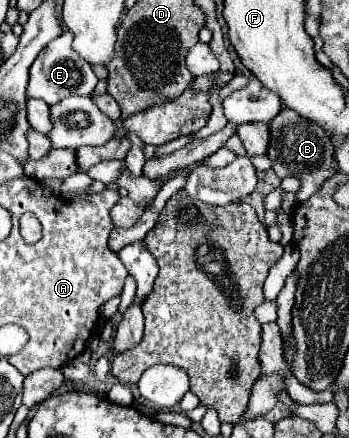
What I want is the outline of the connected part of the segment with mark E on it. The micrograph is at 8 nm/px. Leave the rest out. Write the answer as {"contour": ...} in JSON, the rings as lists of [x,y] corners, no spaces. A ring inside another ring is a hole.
{"contour":[[[65,32],[59,38],[55,38],[55,42],[49,42],[45,46],[45,50],[41,50],[31,66],[31,78],[29,78],[29,86],[27,86],[27,96],[29,98],[39,98],[43,102],[47,102],[49,106],[55,102],[61,102],[67,96],[89,96],[95,86],[97,86],[97,76],[91,70],[89,62],[79,58],[79,54],[75,54],[75,50],[71,48],[73,42],[73,34]]]}

